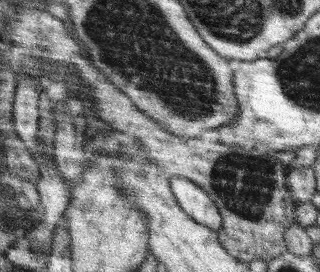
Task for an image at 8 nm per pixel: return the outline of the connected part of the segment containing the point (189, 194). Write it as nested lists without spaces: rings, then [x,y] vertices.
[[[173,176],[173,193],[176,200],[193,220],[201,225],[209,226],[209,229],[219,231],[221,229],[221,213],[217,209],[216,202],[209,197],[205,189],[192,182],[189,178]]]

